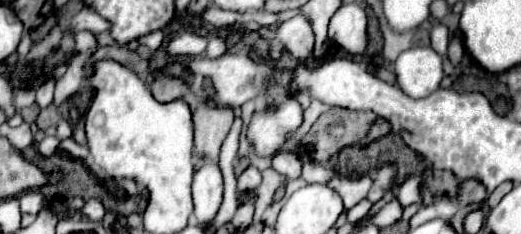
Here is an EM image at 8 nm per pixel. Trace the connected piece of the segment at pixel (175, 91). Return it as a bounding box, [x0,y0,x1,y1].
[151,74,183,102]

